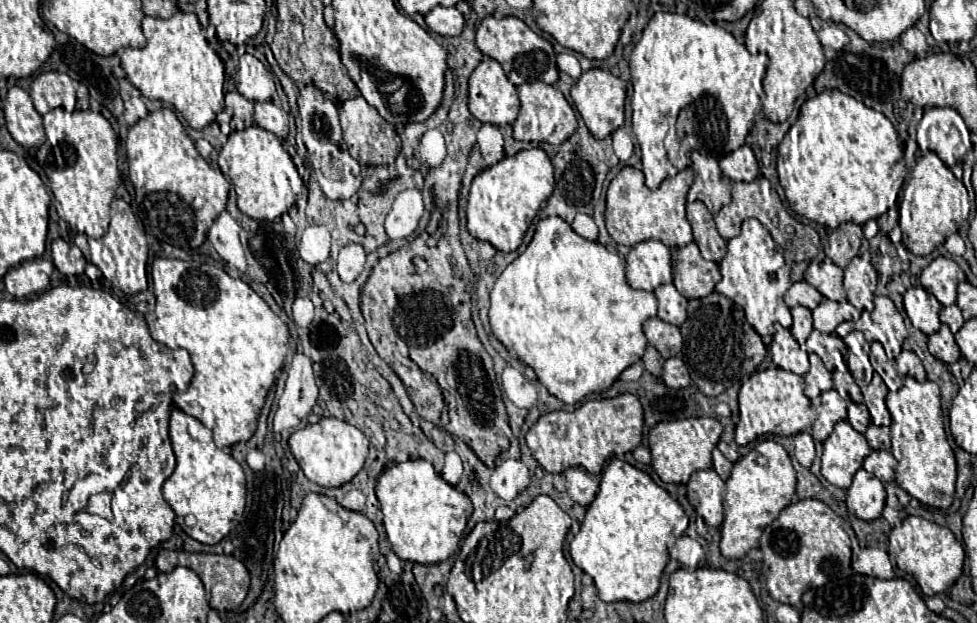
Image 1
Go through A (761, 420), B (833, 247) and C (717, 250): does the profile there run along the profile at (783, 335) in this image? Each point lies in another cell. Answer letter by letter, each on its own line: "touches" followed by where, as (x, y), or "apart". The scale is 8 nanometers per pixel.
A: touches (788, 370)
B: apart
C: apart

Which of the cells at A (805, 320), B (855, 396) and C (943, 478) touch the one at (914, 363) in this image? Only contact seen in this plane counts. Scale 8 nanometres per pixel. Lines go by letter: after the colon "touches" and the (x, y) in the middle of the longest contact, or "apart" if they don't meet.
A: apart
B: apart
C: touches (914, 378)

